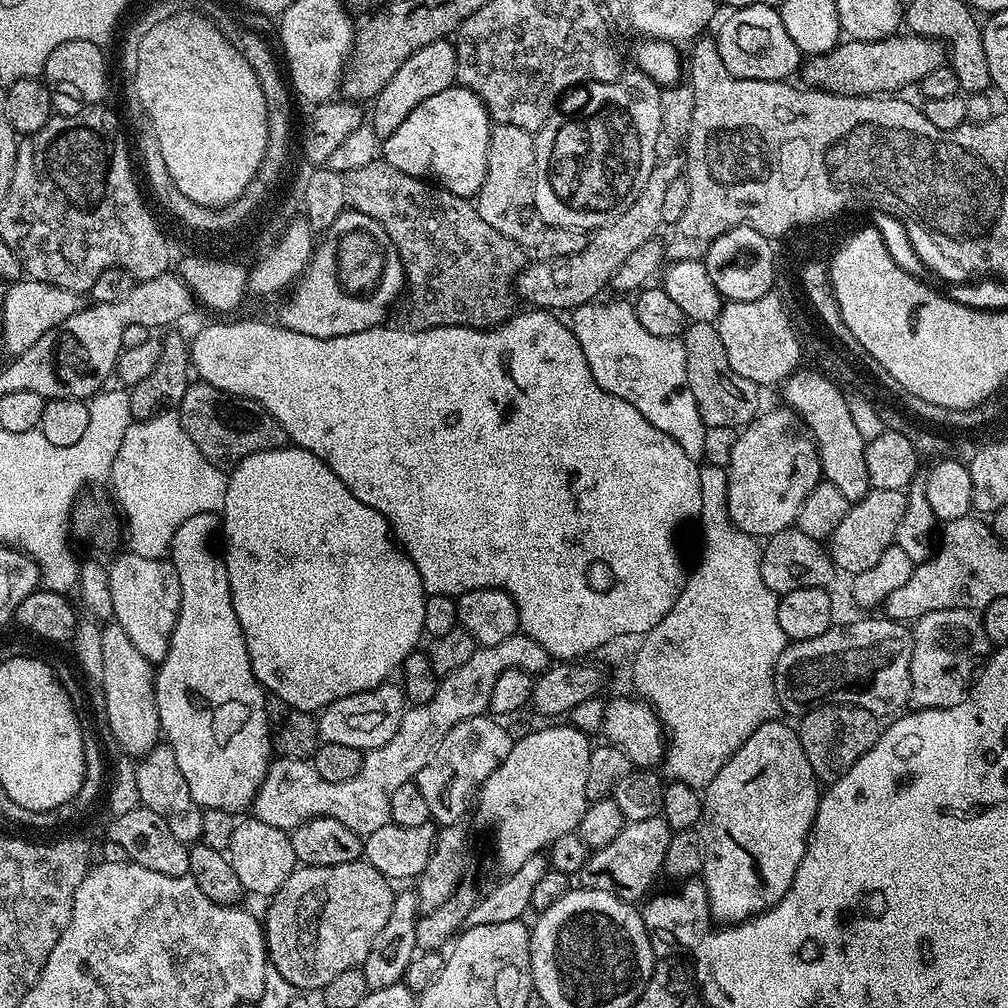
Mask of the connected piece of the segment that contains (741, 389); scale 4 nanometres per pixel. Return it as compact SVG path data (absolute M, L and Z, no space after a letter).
M691 322L685 327L684 349L686 350L686 378L690 394L694 394L694 402L698 406L698 414L702 414L705 426L726 426L741 429L751 424L761 411L761 385L750 382L750 378L742 378L730 366L730 358L726 358L726 346L722 346L722 338L713 322Z

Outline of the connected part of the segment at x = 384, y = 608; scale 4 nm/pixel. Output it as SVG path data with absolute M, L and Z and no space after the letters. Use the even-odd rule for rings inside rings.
M285 446L271 448L258 454L250 454L231 469L227 477L228 489L222 509L222 532L224 528L224 548L222 555L224 565L230 578L230 598L234 602L234 614L238 614L238 626L242 626L242 634L246 638L246 650L250 654L252 673L261 688L271 695L282 698L282 702L290 702L303 712L319 713L327 704L338 702L338 698L346 698L350 694L365 692L385 683L388 676L397 671L412 652L417 651L420 636L424 631L424 602L426 593L420 580L418 570L412 561L398 547L388 521L378 510L366 506L366 502L358 502L350 490L327 468L314 454L305 448Z

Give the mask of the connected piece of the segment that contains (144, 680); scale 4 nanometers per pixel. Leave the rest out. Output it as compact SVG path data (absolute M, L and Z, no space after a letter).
M115 622L100 629L102 634L102 678L98 688L104 691L104 716L114 739L120 743L120 752L133 758L145 756L161 743L162 729L156 705L156 682L153 661L142 658L126 630Z

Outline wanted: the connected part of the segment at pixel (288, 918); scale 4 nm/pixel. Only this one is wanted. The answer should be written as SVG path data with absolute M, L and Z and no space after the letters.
M363 858L354 862L342 862L342 866L298 866L292 871L290 878L286 878L286 882L282 882L280 889L267 901L268 913L262 916L264 943L268 946L268 959L271 967L276 968L278 974L282 974L282 978L286 978L286 982L293 984L298 990L324 989L329 982L333 981L335 975L363 965L366 954L370 954L370 946L374 946L374 938L378 938L378 930L382 930L382 926L386 926L386 918L390 918L390 906L394 906L395 897L393 881L385 878L378 870L374 870L374 866L370 866Z

